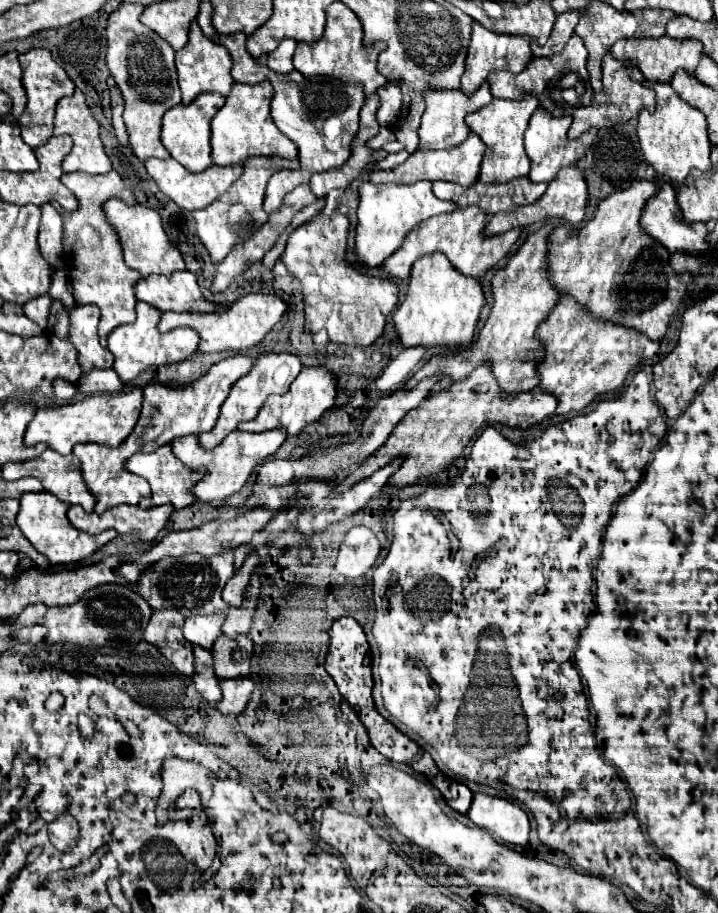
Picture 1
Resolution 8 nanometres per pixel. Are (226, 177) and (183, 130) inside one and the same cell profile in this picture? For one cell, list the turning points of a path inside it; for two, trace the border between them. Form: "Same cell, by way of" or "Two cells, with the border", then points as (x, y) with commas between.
Two cells, with the border (171, 157), (192, 174), (204, 172), (204, 170), (208, 170), (208, 168), (214, 165)

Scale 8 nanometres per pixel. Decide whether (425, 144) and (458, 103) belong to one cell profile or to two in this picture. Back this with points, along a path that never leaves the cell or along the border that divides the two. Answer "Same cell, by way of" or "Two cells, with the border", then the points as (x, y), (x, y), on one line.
Same cell, by way of (424, 143)

